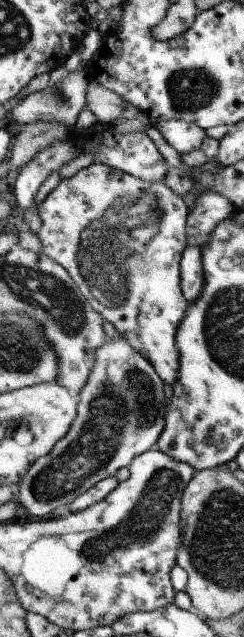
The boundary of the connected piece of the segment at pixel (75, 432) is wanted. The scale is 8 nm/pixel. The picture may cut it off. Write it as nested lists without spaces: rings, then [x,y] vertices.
[[[124,337],[118,340],[108,338],[104,346],[96,351],[95,367],[92,368],[86,390],[79,397],[79,415],[74,426],[48,456],[43,456],[30,467],[24,480],[16,487],[21,504],[32,517],[37,520],[51,518],[58,508],[67,509],[69,504],[90,491],[99,480],[114,476],[120,468],[129,467],[132,460],[143,452],[156,448],[166,427],[164,416],[167,416],[168,411],[164,398],[165,382],[160,377],[146,357],[140,356],[140,352],[136,352]]]

